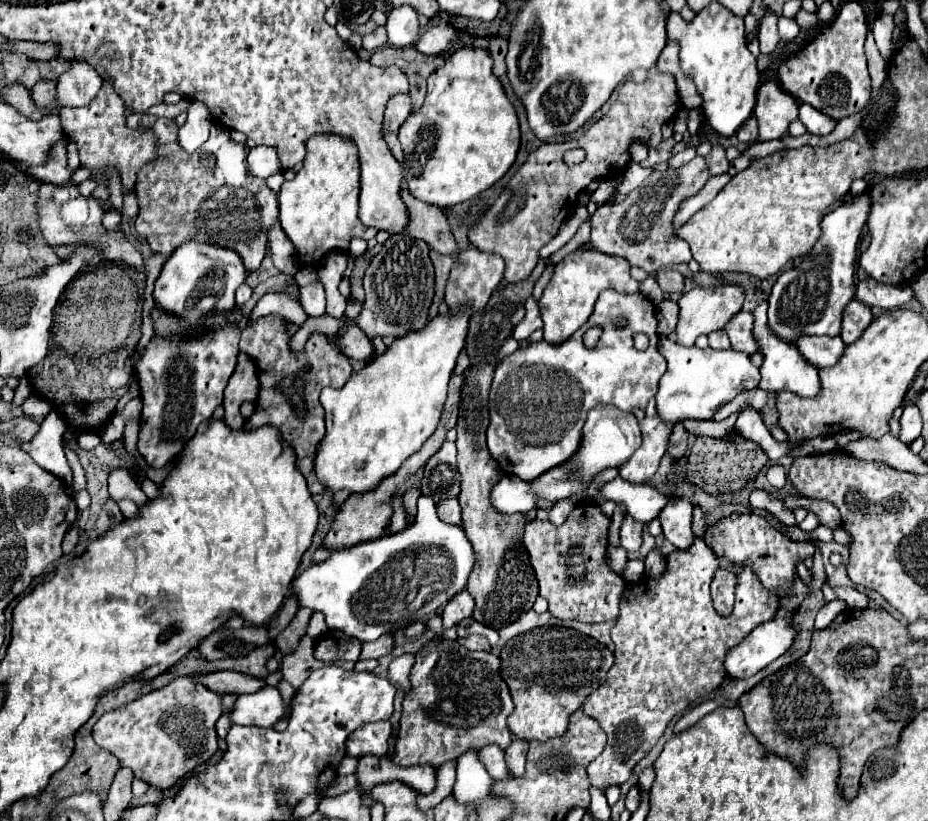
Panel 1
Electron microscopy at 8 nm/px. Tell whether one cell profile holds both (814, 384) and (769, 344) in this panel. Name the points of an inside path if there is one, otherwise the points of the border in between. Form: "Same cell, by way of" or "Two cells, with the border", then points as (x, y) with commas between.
Same cell, by way of (790, 367)

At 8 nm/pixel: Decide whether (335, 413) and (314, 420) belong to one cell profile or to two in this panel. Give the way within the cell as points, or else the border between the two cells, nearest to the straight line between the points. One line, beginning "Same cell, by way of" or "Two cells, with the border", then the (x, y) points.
Two cells, with the border (318, 475), (315, 471), (315, 457), (318, 444), (321, 444), (326, 433), (325, 410), (319, 399), (320, 394), (327, 387), (342, 389), (353, 373)

